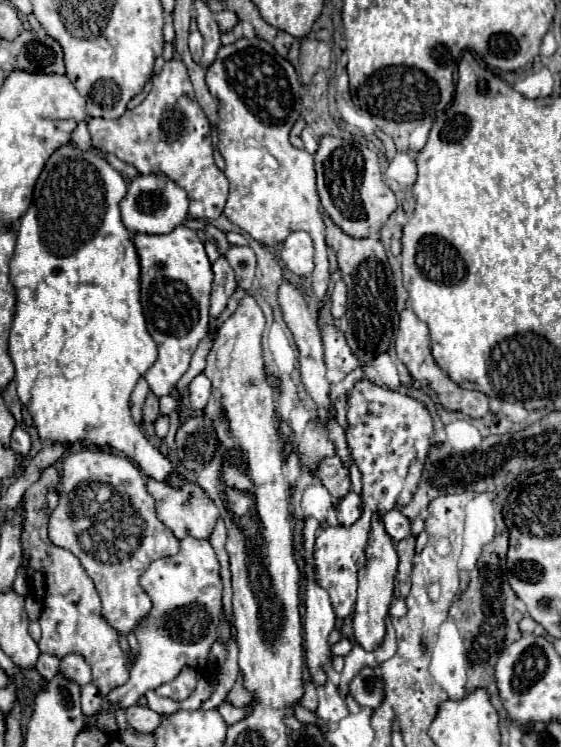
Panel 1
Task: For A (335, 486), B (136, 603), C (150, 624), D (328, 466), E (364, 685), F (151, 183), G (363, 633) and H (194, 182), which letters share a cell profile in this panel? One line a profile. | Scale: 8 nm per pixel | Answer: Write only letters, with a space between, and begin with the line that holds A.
A D
B
C
E
F
G
H

